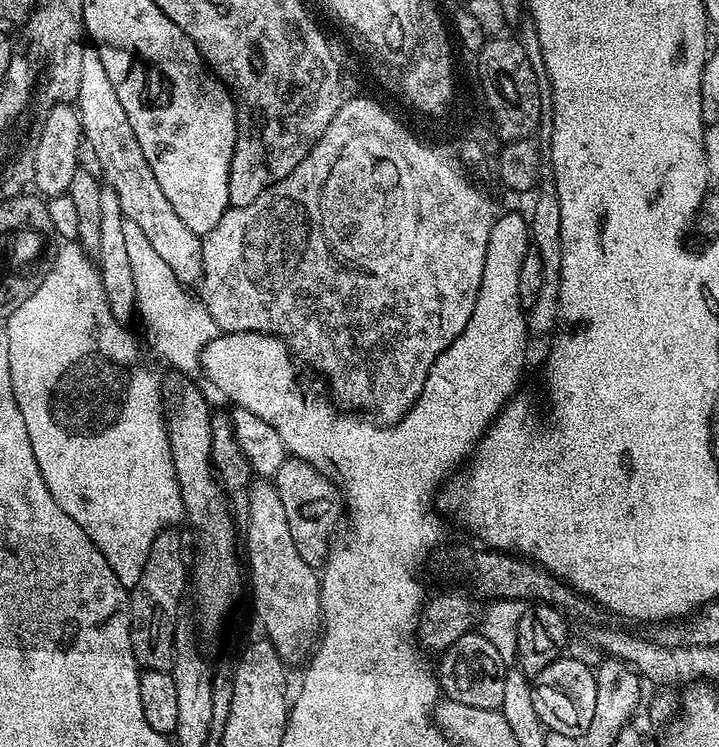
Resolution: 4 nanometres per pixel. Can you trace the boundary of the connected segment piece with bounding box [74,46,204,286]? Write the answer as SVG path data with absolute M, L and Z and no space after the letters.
M85 46L82 50L82 75L78 81L74 107L79 113L83 139L87 147L88 144L92 147L102 176L104 171L103 179L107 187L112 188L114 194L118 194L118 202L122 202L125 221L142 229L150 246L154 246L166 266L174 270L174 278L178 278L180 284L199 285L204 275L201 237L195 236L190 226L178 218L174 206L170 206L166 194L162 194L162 186L158 186L158 178L154 178L154 170L150 170L150 162L146 162L146 154L142 154L138 138L134 138L134 126L130 126L130 118L126 118L122 102L118 102L114 82L110 82L106 66L102 66L102 58L94 46Z

